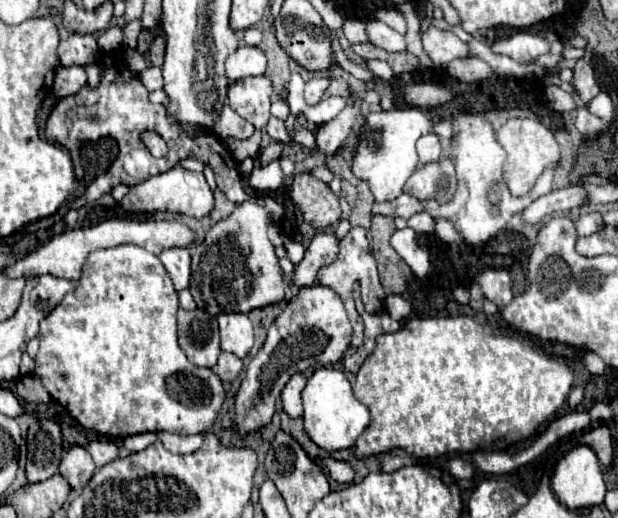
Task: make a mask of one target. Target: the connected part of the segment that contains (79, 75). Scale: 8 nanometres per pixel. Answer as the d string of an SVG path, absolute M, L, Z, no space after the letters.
M71 66L71 68L59 68L55 74L53 90L59 98L77 94L87 84L87 72L83 66Z

